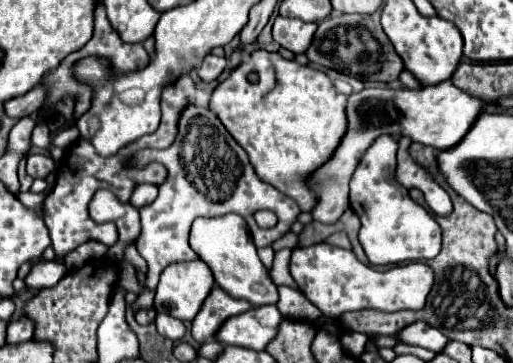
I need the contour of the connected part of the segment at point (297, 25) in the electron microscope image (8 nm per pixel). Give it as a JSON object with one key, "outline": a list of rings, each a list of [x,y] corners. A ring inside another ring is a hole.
{"outline":[[[277,17],[273,23],[273,39],[293,53],[303,53],[309,47],[315,29],[315,23],[293,17]]]}

